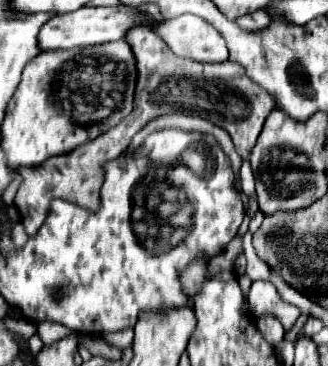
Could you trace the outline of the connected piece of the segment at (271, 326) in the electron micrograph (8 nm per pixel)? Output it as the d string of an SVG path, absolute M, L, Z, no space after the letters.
M270 314L256 318L256 325L265 340L274 347L283 341L284 329L281 322Z

